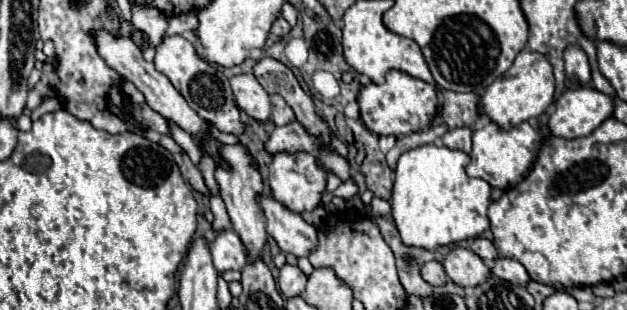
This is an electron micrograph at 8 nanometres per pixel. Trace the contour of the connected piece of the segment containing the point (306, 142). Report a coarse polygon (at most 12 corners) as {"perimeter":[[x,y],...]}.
{"perimeter":[[299,124],[275,128],[265,150],[319,152],[317,140]]}

